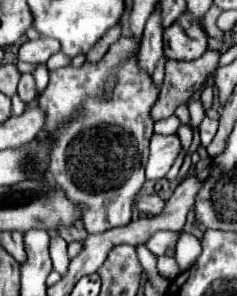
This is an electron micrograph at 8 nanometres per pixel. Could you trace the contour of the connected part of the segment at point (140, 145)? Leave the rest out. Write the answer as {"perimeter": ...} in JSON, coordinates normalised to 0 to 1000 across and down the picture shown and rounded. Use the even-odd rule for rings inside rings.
{"perimeter":[[[502,125],[426,206],[215,240],[207,287],[165,321],[165,361],[190,375],[181,463],[215,483],[207,584],[308,686],[359,699],[342,747],[367,787],[536,760],[561,672],[612,618],[612,537],[646,456],[637,361],[671,301],[637,253],[586,226],[578,172],[586,152],[561,125]],[[468,253],[494,280],[468,328],[443,334],[443,280]]]}

